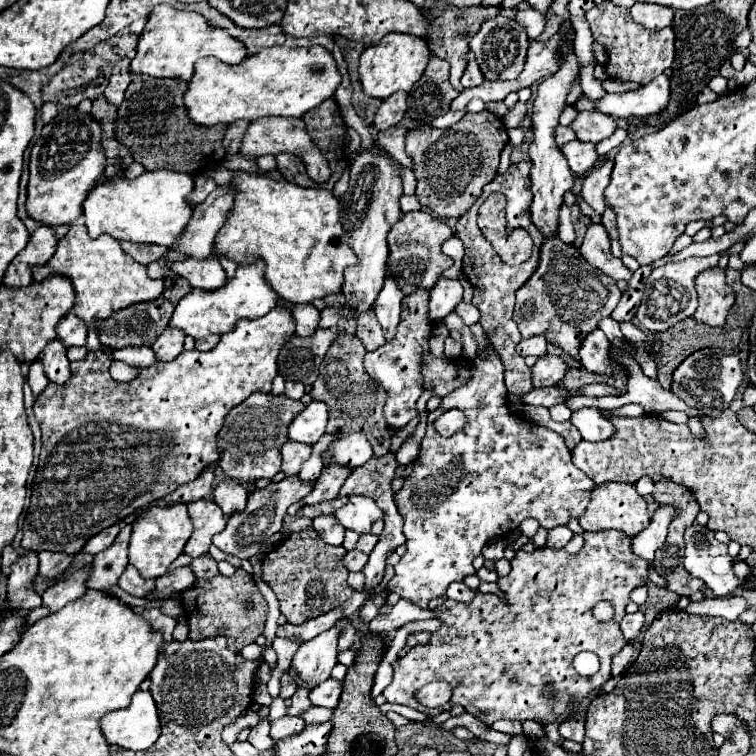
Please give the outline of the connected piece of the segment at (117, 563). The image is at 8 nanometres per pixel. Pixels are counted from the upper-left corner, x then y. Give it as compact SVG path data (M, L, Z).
M121 523L121 533L117 535L115 543L93 557L89 565L89 579L87 579L89 589L107 591L117 585L117 579L121 577L125 565L129 563L127 561L129 535L131 535L131 525Z

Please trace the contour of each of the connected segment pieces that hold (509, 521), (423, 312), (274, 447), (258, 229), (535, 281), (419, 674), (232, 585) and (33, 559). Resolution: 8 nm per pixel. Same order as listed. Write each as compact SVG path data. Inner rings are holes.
M485 337L485 341L485 355L471 361L473 375L469 377L469 383L453 391L453 395L447 395L441 405L429 413L427 433L419 445L419 455L411 463L411 473L407 475L401 491L395 495L397 509L405 521L403 533L407 537L407 551L395 565L395 575L387 587L391 593L397 593L421 609L427 609L431 599L443 597L453 581L463 581L467 575L473 575L473 559L481 555L483 545L495 537L511 535L525 519L533 517L541 523L541 527L553 529L557 525L567 525L571 517L581 517L595 485L573 465L571 451L561 435L539 427L505 407L507 389L503 381L503 363L497 359L497 351L493 351L489 337ZM447 409L461 409L467 415L465 427L453 437L441 437L433 427L433 421Z
M415 289L411 295L405 295L401 301L401 323L397 327L397 335L393 341L381 345L377 351L369 351L363 359L365 371L385 389L387 403L385 403L385 421L387 427L403 427L413 417L417 417L415 403L423 391L421 379L421 359L429 353L429 337L433 331L433 321L427 313L429 303L429 289Z
M253 393L241 405L233 407L225 417L221 431L217 433L217 449L219 449L219 467L221 471L243 483L273 477L281 469L281 447L289 441L287 427L293 417L303 409L301 401L291 401L287 395L271 395L271 393Z
M241 173L235 183L235 203L227 217L227 223L215 237L217 253L231 257L237 263L253 263L255 259L265 261L265 279L277 291L277 295L289 303L311 303L325 299L341 291L345 267L357 265L359 259L349 247L349 233L343 231L339 217L339 199L327 189L305 189L289 181L273 181L259 173Z
M555 233L551 237L545 237L537 271L529 277L529 283L525 283L525 287L517 289L515 297L517 303L513 321L519 325L521 337L543 335L579 361L577 351L581 339L593 331L603 317L613 313L621 299L621 291L617 289L613 277L585 263L575 243L565 243L559 239L559 233ZM549 293L553 293L553 297Z
M585 531L585 545L577 555L569 555L565 549L535 549L533 553L517 551L511 561L511 573L497 581L499 589L507 595L507 601L499 599L491 593L479 593L471 603L455 603L445 601L445 609L437 607L437 617L443 621L441 629L431 633L427 645L415 645L405 657L399 657L393 663L393 681L383 691L389 703L409 705L427 715L439 715L453 705L463 705L467 713L481 719L487 725L493 725L499 719L515 719L527 721L533 719L541 725L555 723L569 707L575 711L579 703L589 697L593 691L599 691L607 679L611 677L611 659L625 645L625 637L621 635L619 623L625 615L625 607L629 603L629 595L635 587L647 585L649 563L631 551L631 537L621 535L621 531ZM599 601L611 601L615 607L615 617L607 623L595 621L591 609ZM581 651L593 651L599 655L601 669L595 675L581 677L573 669L573 657ZM433 681L447 681L453 687L451 701L443 707L429 709L423 707L415 693ZM551 683L555 687L555 701L547 701L539 687Z
M239 569L231 577L217 575L213 579L197 579L193 587L181 593L181 603L187 611L189 639L193 641L209 639L209 635L229 637L237 633L237 653L239 653L245 645L253 643L257 635L263 633L265 627L265 601L253 583L253 577L249 577L249 573L243 569Z
M25 551L17 557L11 567L9 581L7 581L7 605L9 607L25 607L33 609L41 605L41 597L33 591L31 581L37 575L37 553Z

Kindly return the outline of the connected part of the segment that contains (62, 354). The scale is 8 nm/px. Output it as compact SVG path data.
M61 339L49 341L49 345L41 353L41 361L43 361L43 367L45 367L45 373L47 373L49 381L53 381L57 385L63 385L71 377L67 349L61 343Z

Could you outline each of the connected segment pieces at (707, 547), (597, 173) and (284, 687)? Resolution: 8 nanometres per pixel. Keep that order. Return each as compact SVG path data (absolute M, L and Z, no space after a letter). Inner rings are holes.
M693 523L685 529L683 565L693 577L701 579L715 593L715 597L725 597L739 585L727 545L719 543L709 527Z
M607 159L601 167L593 169L585 181L583 181L583 189L581 189L581 197L595 209L597 215L603 213L605 209L605 187L609 185L609 175L613 169L613 161Z
M285 673L285 675L281 677L281 697L283 697L283 699L289 699L289 697L295 693L295 689L297 689L297 685L293 683L293 677L291 677L289 673Z

